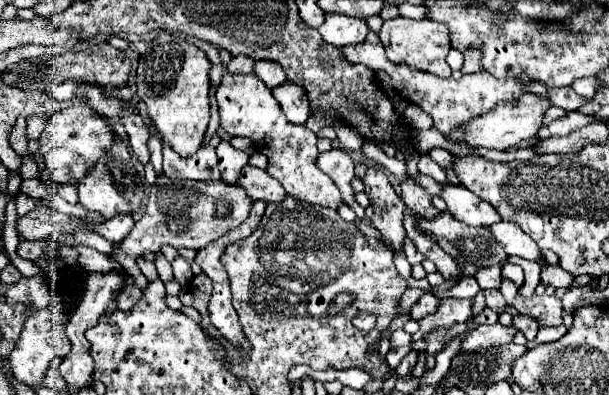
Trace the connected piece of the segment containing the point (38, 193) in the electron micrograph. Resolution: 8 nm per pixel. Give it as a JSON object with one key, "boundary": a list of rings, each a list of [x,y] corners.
{"boundary":[[[40,179],[23,180],[21,183],[20,191],[36,199],[48,198],[56,194],[56,191],[51,187],[46,186],[44,183],[37,182],[41,182],[41,180]]]}

